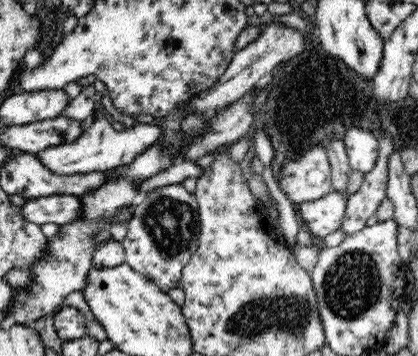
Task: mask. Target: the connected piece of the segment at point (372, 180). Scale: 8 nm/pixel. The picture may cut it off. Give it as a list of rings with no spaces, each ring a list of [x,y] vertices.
[[[382,135],[378,139],[378,154],[374,168],[364,173],[364,180],[357,193],[349,195],[342,220],[342,229],[346,236],[362,230],[368,218],[374,215],[380,202],[386,198],[388,184],[388,158],[397,150],[392,135]]]

